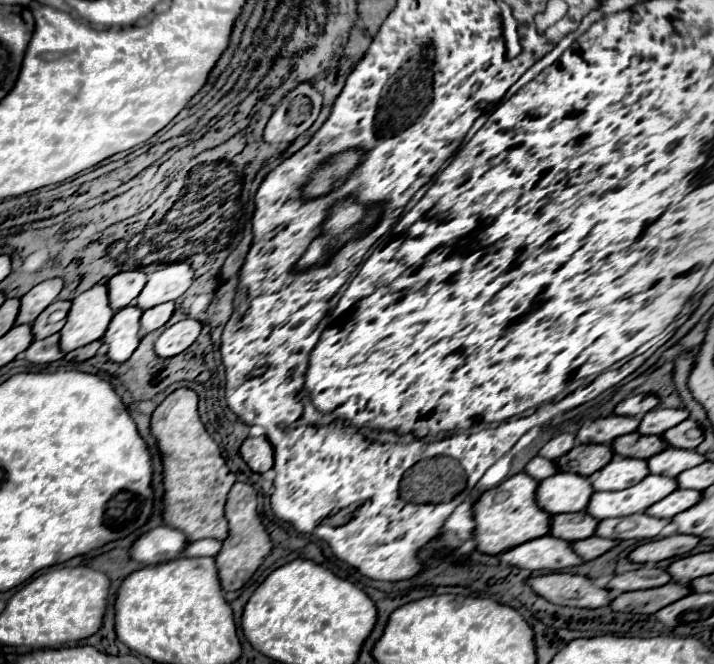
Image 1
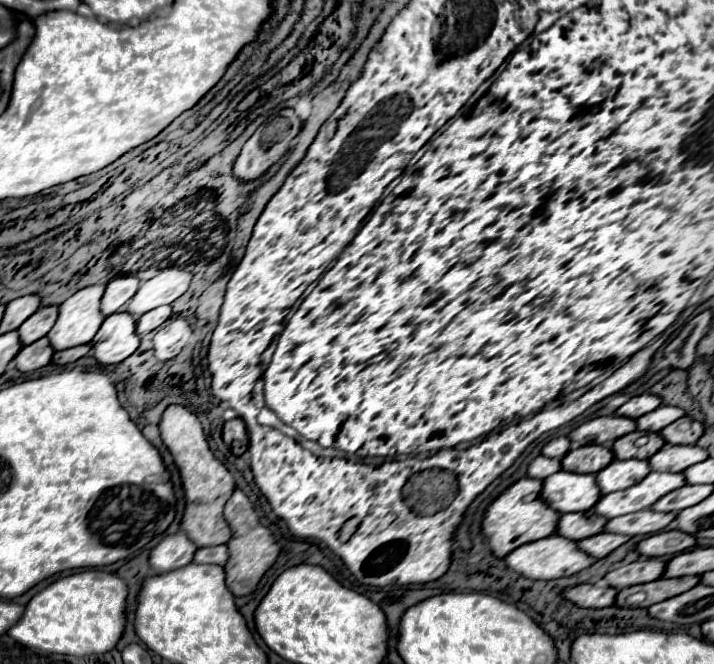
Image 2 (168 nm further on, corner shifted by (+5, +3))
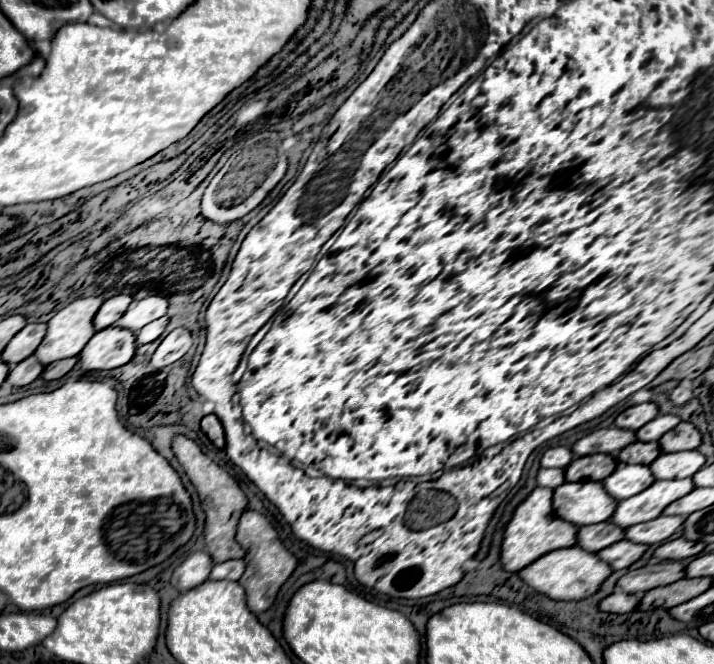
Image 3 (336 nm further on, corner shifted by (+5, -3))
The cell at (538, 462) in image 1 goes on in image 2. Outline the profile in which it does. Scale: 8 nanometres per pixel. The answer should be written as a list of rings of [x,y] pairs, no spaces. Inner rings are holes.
[[[537,456],[529,468],[527,468],[527,474],[531,478],[541,478],[545,480],[547,476],[555,474],[557,470],[561,470],[561,460],[553,460],[553,458],[547,458],[547,456]]]

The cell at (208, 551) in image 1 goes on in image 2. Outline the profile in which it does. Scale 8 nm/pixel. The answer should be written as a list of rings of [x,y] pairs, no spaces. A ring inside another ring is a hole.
[[[219,544],[219,546],[203,546],[197,548],[193,562],[197,564],[219,564],[223,566],[227,562],[227,546]]]

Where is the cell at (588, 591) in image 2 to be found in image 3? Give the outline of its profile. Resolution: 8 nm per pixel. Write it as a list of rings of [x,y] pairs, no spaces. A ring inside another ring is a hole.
[[[613,592],[601,602],[601,610],[605,612],[615,612],[615,614],[627,614],[637,610],[643,594],[623,594],[623,592]]]

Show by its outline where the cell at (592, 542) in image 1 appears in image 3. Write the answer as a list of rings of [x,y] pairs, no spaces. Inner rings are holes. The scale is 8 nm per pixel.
[[[621,540],[621,542],[617,542],[617,546],[609,546],[601,552],[597,552],[597,556],[601,556],[601,560],[609,562],[613,566],[613,570],[621,570],[621,568],[629,568],[631,564],[635,564],[645,554],[647,548],[649,546],[645,546],[645,544]]]

